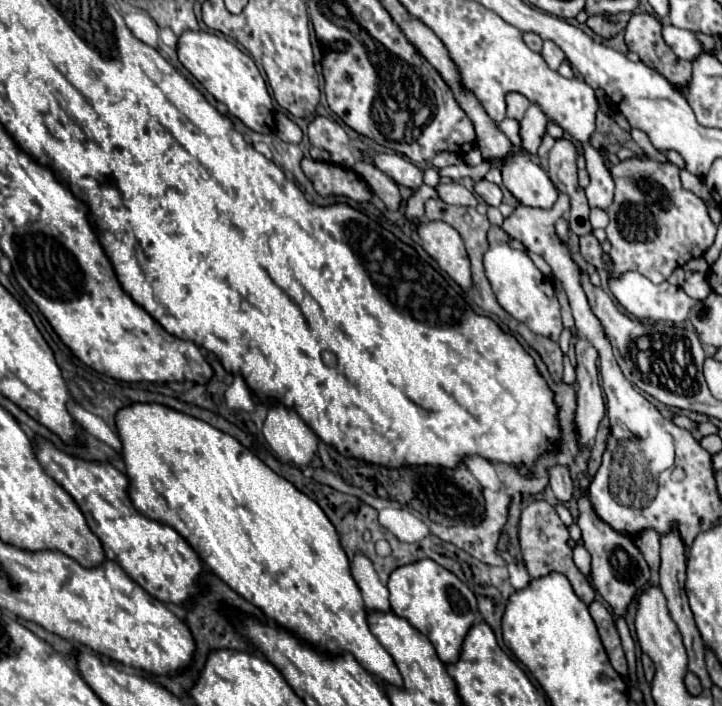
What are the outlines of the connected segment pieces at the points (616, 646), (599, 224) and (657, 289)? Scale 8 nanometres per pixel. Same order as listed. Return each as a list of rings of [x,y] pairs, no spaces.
[[[593,602],[589,606],[589,612],[599,628],[599,634],[601,634],[601,640],[603,640],[603,646],[609,654],[609,660],[613,664],[613,668],[623,676],[627,674],[627,660],[625,660],[625,654],[623,654],[623,648],[621,648],[621,640],[619,640],[619,634],[617,634],[617,628],[615,628],[615,620],[613,616],[603,608],[603,604],[599,602]]]
[[[591,208],[589,220],[591,220],[591,226],[593,226],[593,228],[605,228],[607,222],[609,222],[607,214],[605,214],[601,208]]]
[[[627,272],[621,278],[611,278],[609,280],[609,288],[611,288],[613,296],[617,298],[617,302],[629,314],[633,314],[639,320],[651,318],[651,320],[667,320],[667,322],[685,322],[689,312],[691,312],[691,308],[701,302],[701,300],[695,300],[695,298],[687,296],[679,286],[671,286],[669,282],[653,284],[651,280],[647,280],[639,272]]]

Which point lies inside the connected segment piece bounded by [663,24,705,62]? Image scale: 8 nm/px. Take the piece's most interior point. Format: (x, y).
(684, 43)

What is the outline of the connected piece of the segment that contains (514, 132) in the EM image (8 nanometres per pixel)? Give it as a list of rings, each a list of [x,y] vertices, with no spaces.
[[[505,118],[501,124],[499,124],[499,128],[513,140],[513,142],[517,142],[519,144],[519,122],[517,120],[511,120],[511,118]]]

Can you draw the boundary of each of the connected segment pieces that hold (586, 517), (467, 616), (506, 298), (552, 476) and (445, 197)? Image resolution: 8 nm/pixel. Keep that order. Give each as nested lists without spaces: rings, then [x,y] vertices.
[[[589,476],[579,478],[579,498],[577,498],[577,506],[579,506],[579,528],[583,532],[583,542],[585,548],[589,550],[593,562],[591,562],[591,584],[597,588],[597,592],[611,604],[615,616],[625,614],[627,604],[633,600],[633,596],[645,588],[649,584],[649,566],[643,560],[641,552],[633,546],[631,538],[609,528],[609,524],[605,524],[593,510],[591,500],[587,496],[587,488],[589,488],[591,480]]]
[[[419,560],[417,564],[407,564],[397,568],[389,576],[389,600],[397,616],[405,618],[413,628],[431,640],[437,656],[443,664],[455,664],[461,656],[463,640],[471,626],[479,618],[479,608],[475,594],[449,570],[441,568],[433,560]]]
[[[491,226],[489,250],[485,252],[483,264],[485,264],[487,280],[491,282],[491,288],[497,296],[497,302],[515,320],[523,322],[531,332],[557,342],[559,334],[563,332],[563,322],[561,322],[561,310],[555,296],[554,285],[551,280],[545,280],[545,276],[535,268],[527,252],[509,248],[507,240],[509,236],[499,226]]]
[[[551,466],[549,468],[549,486],[559,502],[567,502],[573,494],[573,480],[569,476],[567,466]]]
[[[439,184],[437,186],[437,192],[439,192],[439,198],[447,204],[459,204],[459,206],[471,206],[475,208],[477,206],[477,198],[473,192],[469,192],[465,186],[461,184]]]

